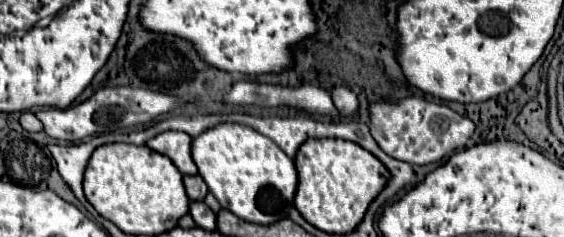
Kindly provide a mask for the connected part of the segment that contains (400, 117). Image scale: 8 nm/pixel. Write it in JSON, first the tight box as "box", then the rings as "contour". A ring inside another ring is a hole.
{"box":[371,97,475,165],"contour":[[[407,97],[399,105],[375,103],[371,109],[371,135],[379,143],[379,147],[399,159],[413,165],[427,165],[441,161],[467,145],[471,135],[475,133],[475,123],[469,117],[455,113],[453,109],[425,101],[419,97]]]}

